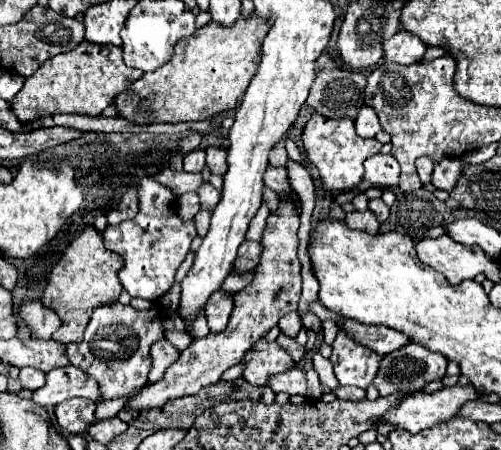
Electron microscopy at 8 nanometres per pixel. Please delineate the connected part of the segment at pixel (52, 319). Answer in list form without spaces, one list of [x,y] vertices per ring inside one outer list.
[[[25,301],[19,307],[19,317],[33,329],[39,339],[51,339],[55,329],[61,325],[57,313],[45,307],[41,301]]]

